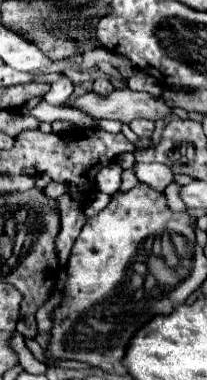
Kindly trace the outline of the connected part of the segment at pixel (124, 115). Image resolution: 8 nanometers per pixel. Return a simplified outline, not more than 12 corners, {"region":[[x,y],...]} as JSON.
{"region":[[120,88],[86,92],[76,108],[94,120],[158,120],[172,114],[162,98]]}

